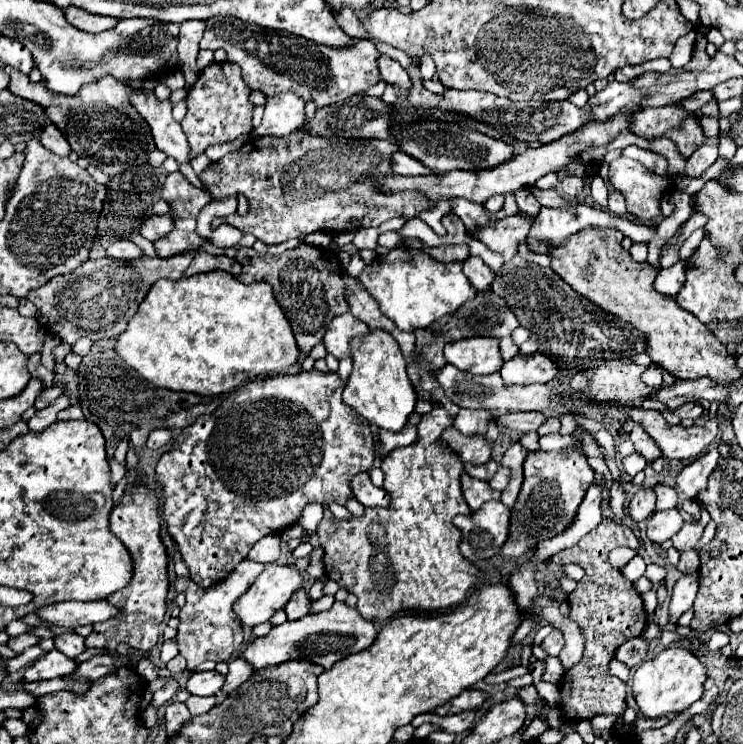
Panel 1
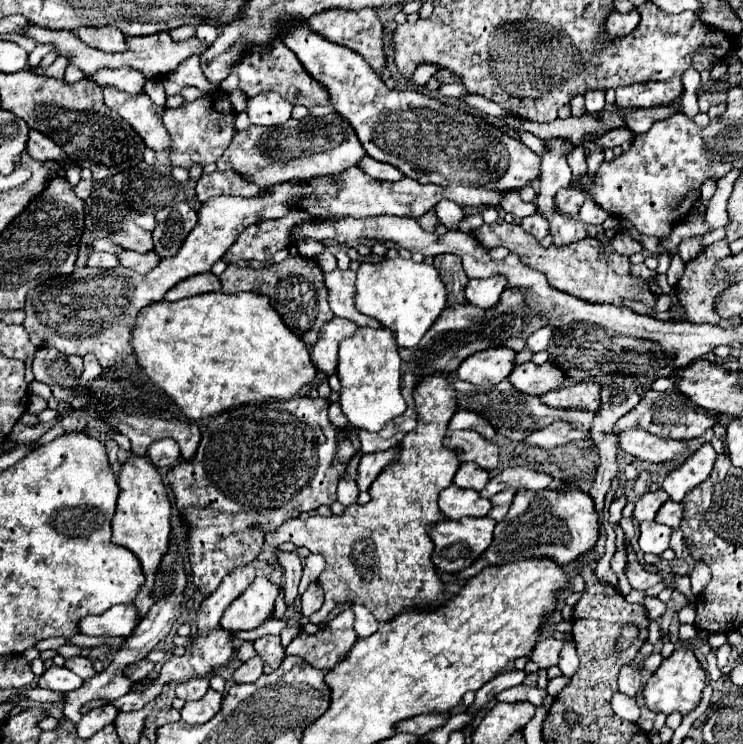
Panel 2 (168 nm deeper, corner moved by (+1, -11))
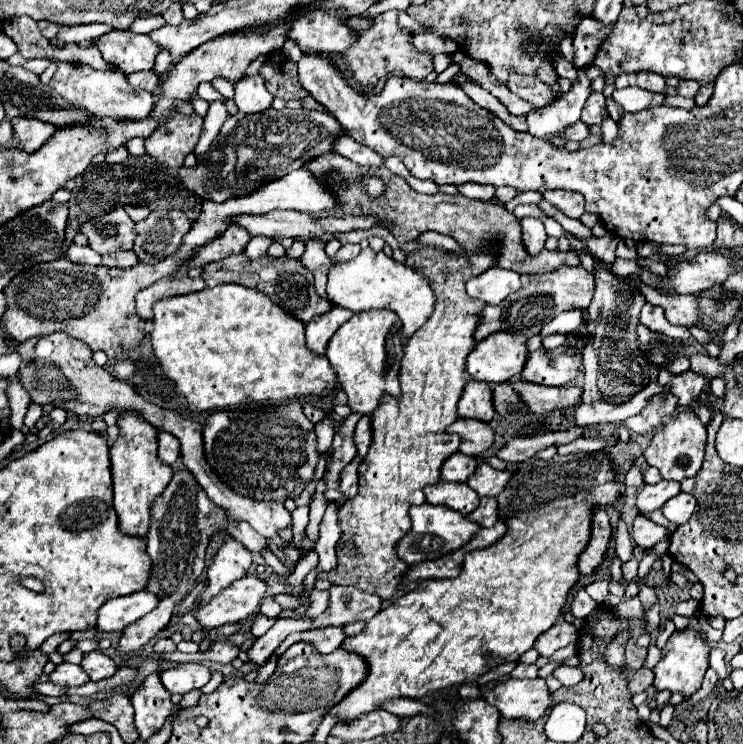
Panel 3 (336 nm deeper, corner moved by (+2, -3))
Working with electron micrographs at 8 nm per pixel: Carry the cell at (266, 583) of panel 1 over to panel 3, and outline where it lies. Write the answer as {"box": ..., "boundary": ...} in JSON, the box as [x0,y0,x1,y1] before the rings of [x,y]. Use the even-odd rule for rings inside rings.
{"box":[195,574,267,628],"boundary":[[[247,574],[227,586],[207,606],[201,606],[195,616],[203,624],[203,628],[219,628],[247,620],[259,610],[265,598],[265,590],[267,584],[259,576]]]}

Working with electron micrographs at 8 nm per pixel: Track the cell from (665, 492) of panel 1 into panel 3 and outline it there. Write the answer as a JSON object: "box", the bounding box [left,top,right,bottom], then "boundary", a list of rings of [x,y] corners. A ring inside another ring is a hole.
{"box":[661,492,695,524],"boundary":[[[681,492],[681,494],[673,496],[671,500],[667,500],[667,504],[663,504],[661,510],[663,510],[663,516],[669,522],[673,522],[673,524],[685,524],[691,518],[693,510],[695,510],[695,498],[691,494]]]}

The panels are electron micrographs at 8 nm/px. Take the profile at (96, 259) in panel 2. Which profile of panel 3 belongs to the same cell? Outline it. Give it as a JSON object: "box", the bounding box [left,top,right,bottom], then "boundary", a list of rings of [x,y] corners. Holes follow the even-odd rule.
{"box":[67,246,103,266],"boundary":[[[71,246],[67,250],[67,258],[77,264],[93,264],[93,266],[97,266],[99,260],[103,260],[103,256],[99,252],[95,252],[93,248],[87,248],[87,246]]]}

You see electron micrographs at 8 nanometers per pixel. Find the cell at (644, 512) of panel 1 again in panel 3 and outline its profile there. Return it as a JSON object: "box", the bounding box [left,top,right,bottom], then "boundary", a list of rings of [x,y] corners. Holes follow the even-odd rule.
{"box":[637,480,679,514],"boundary":[[[661,480],[657,484],[645,484],[639,494],[637,494],[637,510],[641,514],[647,514],[647,512],[653,512],[657,508],[661,508],[669,498],[673,498],[675,494],[679,494],[679,484],[677,482],[667,482],[667,480]]]}

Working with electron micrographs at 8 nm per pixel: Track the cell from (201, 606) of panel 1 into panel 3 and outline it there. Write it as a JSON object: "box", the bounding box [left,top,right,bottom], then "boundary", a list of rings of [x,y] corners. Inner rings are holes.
{"box":[201,538,253,606],"boundary":[[[227,538],[219,548],[213,564],[207,570],[207,586],[201,594],[201,606],[209,604],[213,596],[225,590],[235,580],[243,578],[253,564],[253,554],[237,540]]]}

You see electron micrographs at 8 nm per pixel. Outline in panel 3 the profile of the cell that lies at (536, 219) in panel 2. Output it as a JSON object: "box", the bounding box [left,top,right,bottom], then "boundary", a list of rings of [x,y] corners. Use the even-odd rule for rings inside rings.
{"box":[521,218,547,254],"boundary":[[[523,218],[521,228],[523,228],[523,244],[525,244],[527,252],[539,254],[543,250],[545,238],[547,238],[543,222],[539,218]]]}

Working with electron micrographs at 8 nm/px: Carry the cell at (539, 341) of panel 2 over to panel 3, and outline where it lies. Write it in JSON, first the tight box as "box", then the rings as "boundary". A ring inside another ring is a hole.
{"box":[539,310,583,338],"boundary":[[[569,310],[569,312],[561,312],[557,318],[553,318],[551,322],[547,322],[539,336],[547,338],[551,334],[567,334],[567,332],[577,332],[579,324],[583,322],[583,312],[581,310]]]}

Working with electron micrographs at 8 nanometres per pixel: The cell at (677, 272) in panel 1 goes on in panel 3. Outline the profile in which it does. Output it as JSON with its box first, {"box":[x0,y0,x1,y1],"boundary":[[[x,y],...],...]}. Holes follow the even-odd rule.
{"box":[641,304,689,338],"boundary":[[[645,304],[643,310],[641,310],[641,322],[653,330],[653,332],[659,332],[659,334],[667,334],[671,338],[689,338],[689,332],[683,328],[683,326],[675,326],[671,324],[667,318],[665,318],[665,310],[661,306],[655,306],[655,304]]]}

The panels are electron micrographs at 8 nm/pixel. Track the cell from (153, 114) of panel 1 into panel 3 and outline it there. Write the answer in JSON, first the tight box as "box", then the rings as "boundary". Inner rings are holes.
{"box":[51,62,153,120],"boundary":[[[59,62],[59,68],[53,76],[51,88],[55,88],[67,102],[85,108],[87,112],[101,116],[101,118],[113,118],[113,120],[143,120],[153,110],[153,94],[147,90],[135,90],[131,88],[125,76],[121,72],[101,72],[91,66],[81,66],[75,62]]]}

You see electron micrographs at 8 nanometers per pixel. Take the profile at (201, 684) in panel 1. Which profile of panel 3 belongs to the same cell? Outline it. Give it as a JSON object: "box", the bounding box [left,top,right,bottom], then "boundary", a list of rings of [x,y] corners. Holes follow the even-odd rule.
{"box":[161,664,211,694],"boundary":[[[179,664],[177,668],[165,670],[161,674],[163,686],[171,694],[187,694],[195,688],[203,688],[211,678],[211,672],[203,664]]]}

